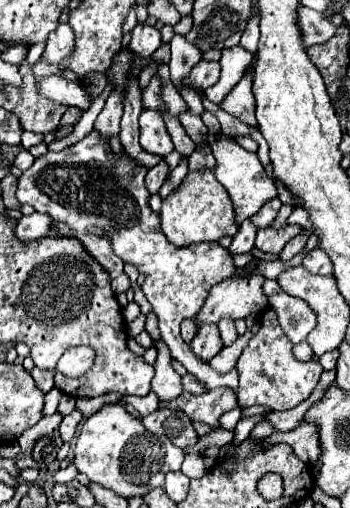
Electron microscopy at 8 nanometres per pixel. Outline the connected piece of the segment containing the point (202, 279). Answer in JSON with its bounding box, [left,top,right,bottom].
[17,131,318,393]

